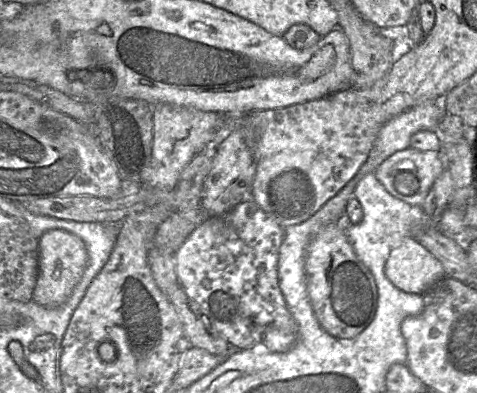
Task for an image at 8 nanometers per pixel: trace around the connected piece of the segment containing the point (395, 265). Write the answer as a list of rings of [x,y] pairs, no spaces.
[[[406,238],[391,252],[385,273],[399,289],[421,295],[447,276],[442,263],[416,238]]]

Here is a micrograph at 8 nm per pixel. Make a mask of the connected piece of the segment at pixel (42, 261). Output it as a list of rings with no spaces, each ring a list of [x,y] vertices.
[[[60,229],[43,233],[39,238],[38,247],[39,268],[33,301],[45,308],[55,308],[69,299],[81,280],[88,262],[88,252],[80,237]]]

